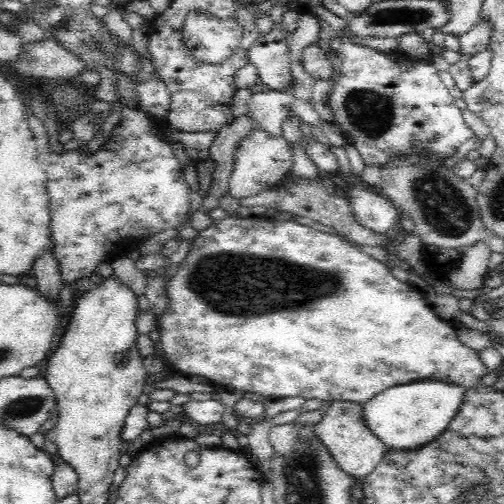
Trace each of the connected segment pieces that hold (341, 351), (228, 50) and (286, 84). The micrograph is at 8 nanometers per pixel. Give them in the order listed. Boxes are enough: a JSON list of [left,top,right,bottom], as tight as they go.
[[158,215,489,404],[182,10,243,64],[248,25,293,90]]

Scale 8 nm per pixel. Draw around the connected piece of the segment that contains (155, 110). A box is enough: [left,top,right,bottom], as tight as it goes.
[136,74,171,118]

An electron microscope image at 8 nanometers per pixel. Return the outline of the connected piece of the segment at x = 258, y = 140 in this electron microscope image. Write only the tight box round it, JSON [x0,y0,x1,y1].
[228,128,294,199]

